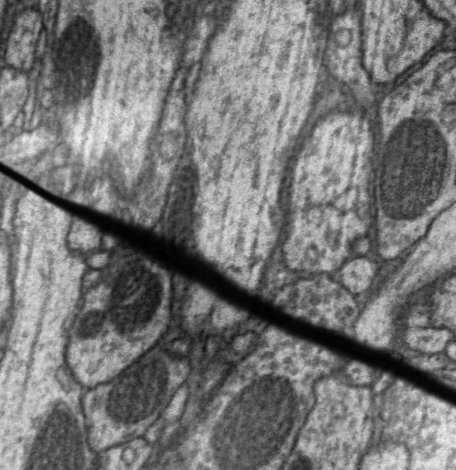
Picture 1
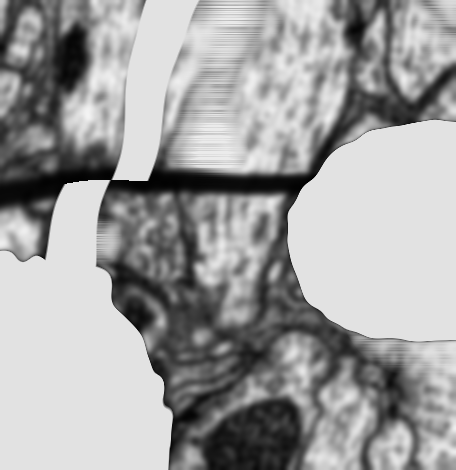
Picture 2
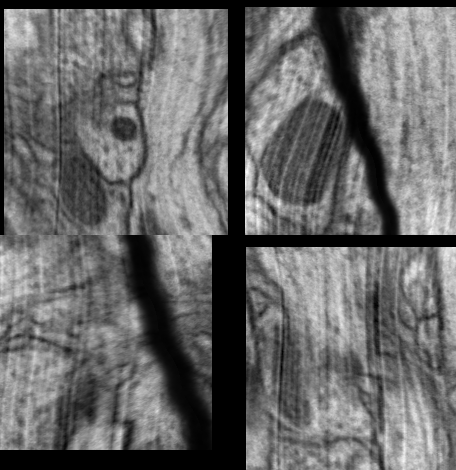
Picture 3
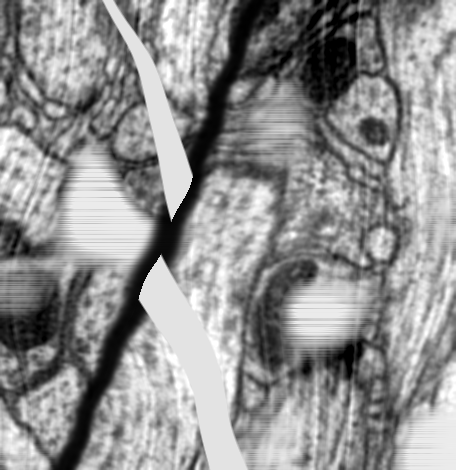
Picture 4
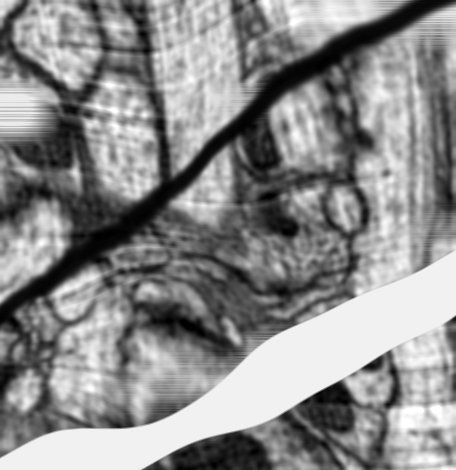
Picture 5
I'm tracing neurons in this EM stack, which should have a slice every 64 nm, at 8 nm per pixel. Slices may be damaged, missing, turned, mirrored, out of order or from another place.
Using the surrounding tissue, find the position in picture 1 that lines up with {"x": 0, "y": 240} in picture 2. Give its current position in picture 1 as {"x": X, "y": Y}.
{"x": 44, "y": 268}

